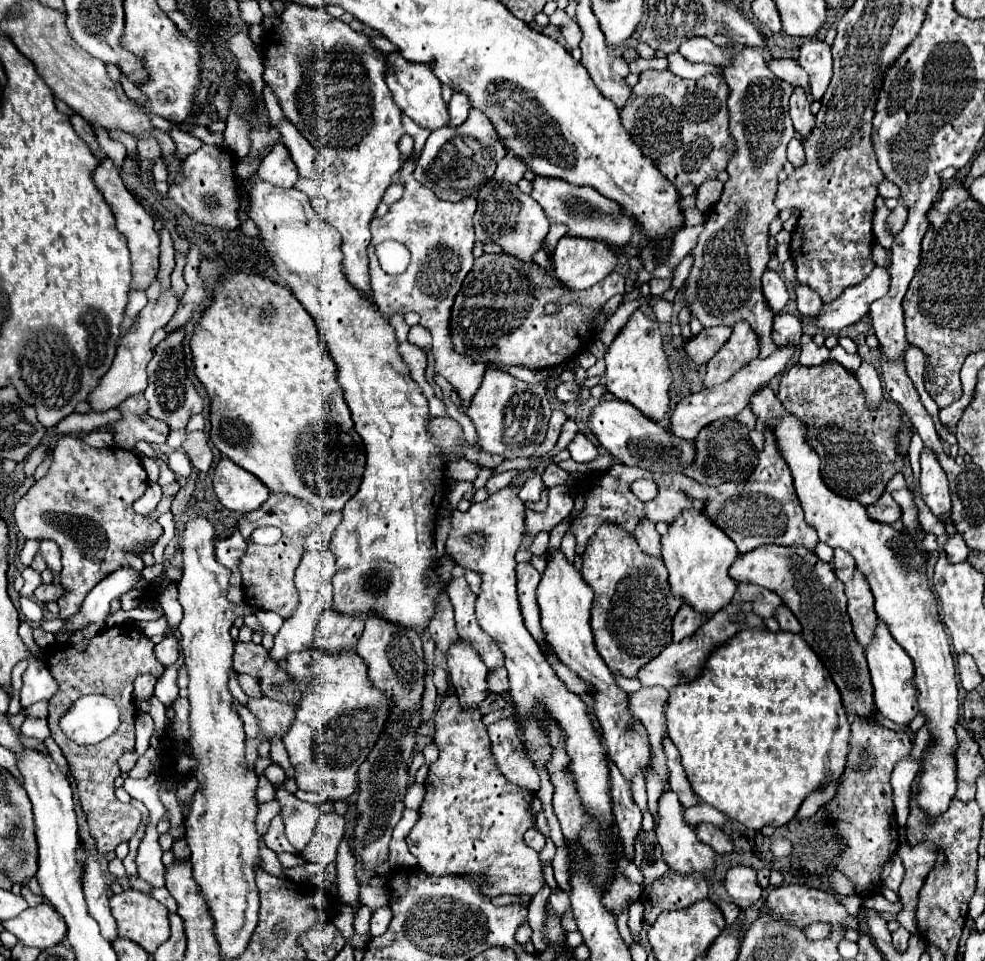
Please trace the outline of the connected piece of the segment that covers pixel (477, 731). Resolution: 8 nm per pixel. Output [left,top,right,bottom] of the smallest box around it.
[406,695,542,899]

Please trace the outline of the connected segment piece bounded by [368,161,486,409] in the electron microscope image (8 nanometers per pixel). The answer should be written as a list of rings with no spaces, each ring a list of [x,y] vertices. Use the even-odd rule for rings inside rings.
[[[410,161],[410,163],[404,163],[404,167],[400,169],[400,181],[406,187],[400,201],[390,205],[390,211],[384,217],[374,217],[370,221],[372,243],[368,245],[368,259],[370,259],[374,301],[382,315],[408,313],[408,311],[416,311],[422,315],[422,327],[426,327],[434,339],[434,345],[432,345],[432,355],[436,359],[434,373],[440,373],[456,387],[456,391],[460,393],[462,405],[466,409],[478,385],[482,383],[486,365],[474,363],[468,357],[462,357],[452,351],[450,335],[448,335],[448,319],[450,319],[454,297],[474,263],[472,247],[476,239],[474,239],[472,215],[476,211],[476,199],[464,197],[458,203],[438,199],[428,187],[424,187],[412,177],[414,165],[416,163]],[[386,239],[400,241],[412,253],[412,261],[402,275],[388,275],[378,265],[374,247]]]

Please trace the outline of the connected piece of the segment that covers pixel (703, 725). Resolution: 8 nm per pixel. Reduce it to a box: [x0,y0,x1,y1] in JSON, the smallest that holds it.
[666,629,850,829]

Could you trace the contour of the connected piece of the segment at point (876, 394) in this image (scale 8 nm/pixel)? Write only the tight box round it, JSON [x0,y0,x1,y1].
[854,359,884,411]

